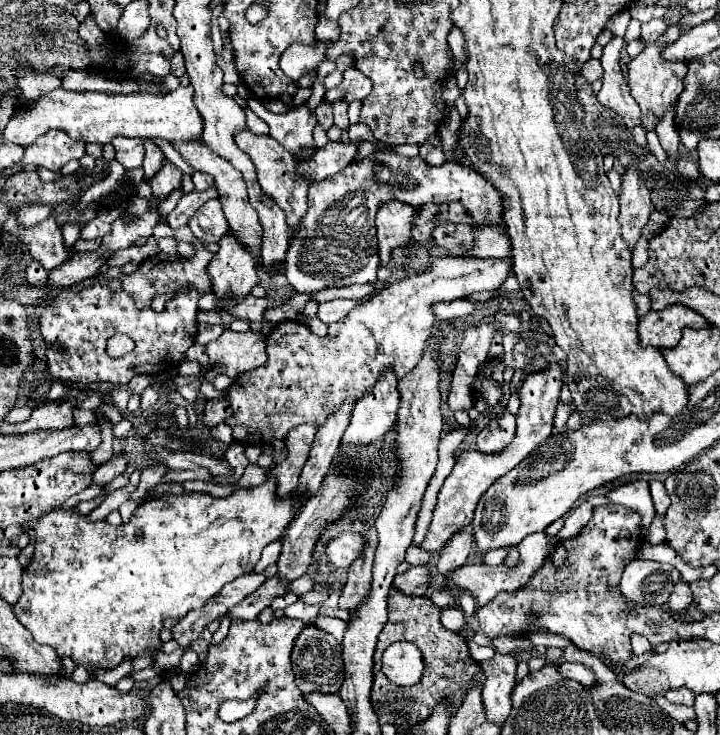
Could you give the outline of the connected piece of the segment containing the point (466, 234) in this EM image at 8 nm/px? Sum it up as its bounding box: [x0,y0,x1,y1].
[432,221,474,255]

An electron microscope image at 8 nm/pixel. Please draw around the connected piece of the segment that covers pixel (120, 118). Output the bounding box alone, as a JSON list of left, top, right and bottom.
[4,85,202,147]

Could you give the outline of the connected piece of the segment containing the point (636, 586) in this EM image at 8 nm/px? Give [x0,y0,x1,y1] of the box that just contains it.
[620,559,682,605]

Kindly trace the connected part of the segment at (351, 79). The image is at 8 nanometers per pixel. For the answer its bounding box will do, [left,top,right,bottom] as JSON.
[326,67,372,103]

